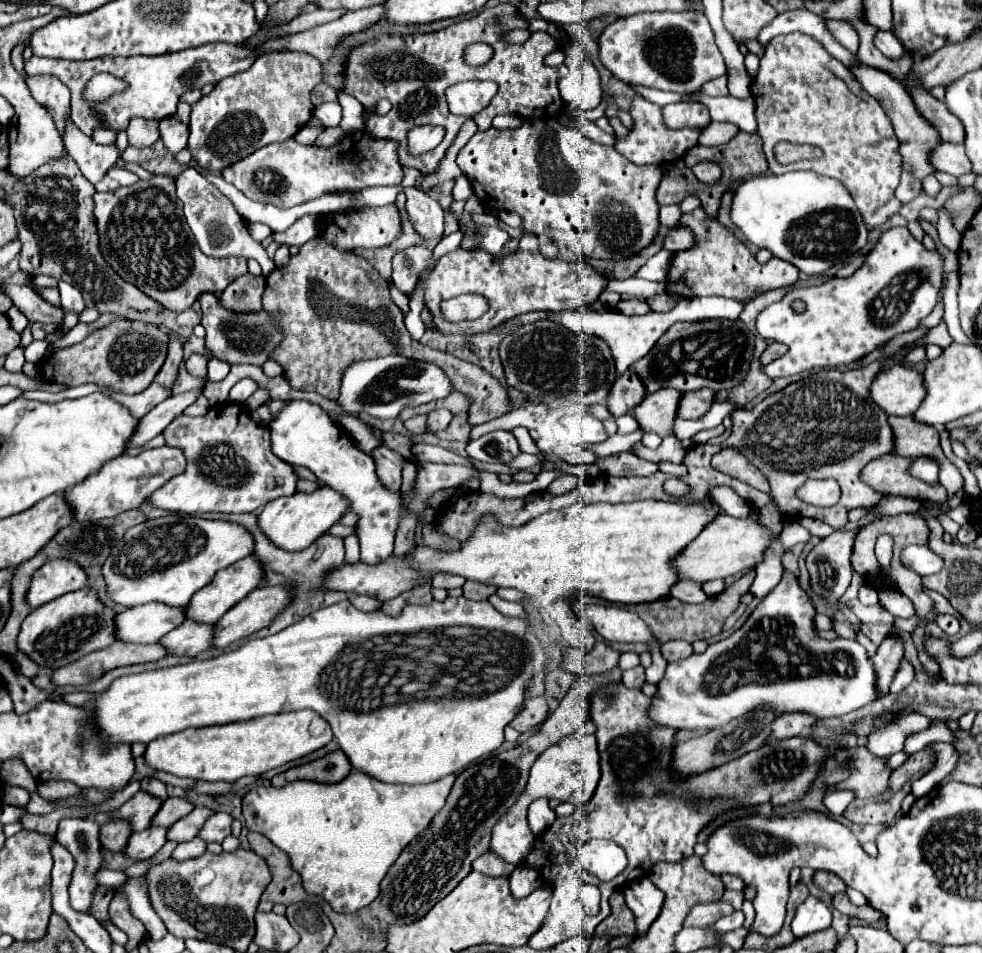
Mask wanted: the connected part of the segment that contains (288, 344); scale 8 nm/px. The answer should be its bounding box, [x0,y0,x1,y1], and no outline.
[262,234,510,426]

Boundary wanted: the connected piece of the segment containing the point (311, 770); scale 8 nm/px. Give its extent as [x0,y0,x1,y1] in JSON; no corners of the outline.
[272,750,352,788]

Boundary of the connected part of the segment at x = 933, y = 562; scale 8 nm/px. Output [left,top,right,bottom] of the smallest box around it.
[900,546,942,576]

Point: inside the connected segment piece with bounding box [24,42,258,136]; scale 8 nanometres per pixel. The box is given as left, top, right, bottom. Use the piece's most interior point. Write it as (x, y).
(156, 82)

